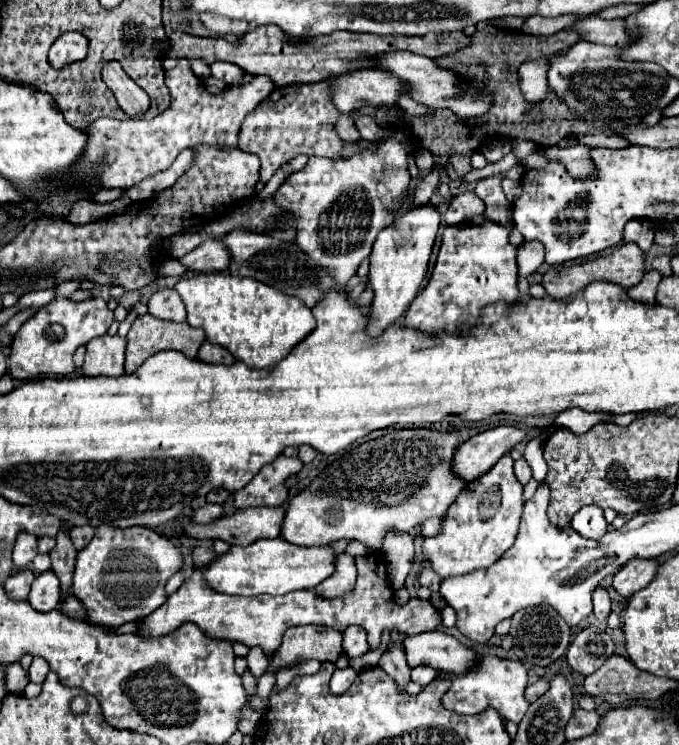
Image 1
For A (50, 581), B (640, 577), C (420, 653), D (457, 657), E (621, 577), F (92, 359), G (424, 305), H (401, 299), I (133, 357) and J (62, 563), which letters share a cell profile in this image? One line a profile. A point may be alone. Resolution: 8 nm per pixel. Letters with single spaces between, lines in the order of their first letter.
A
B E
C D
F
G
H
I
J

